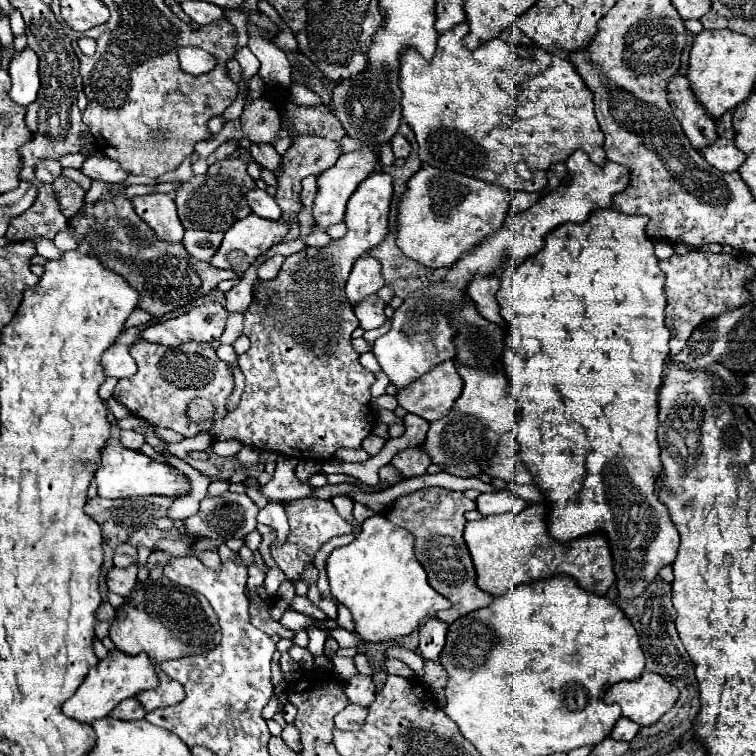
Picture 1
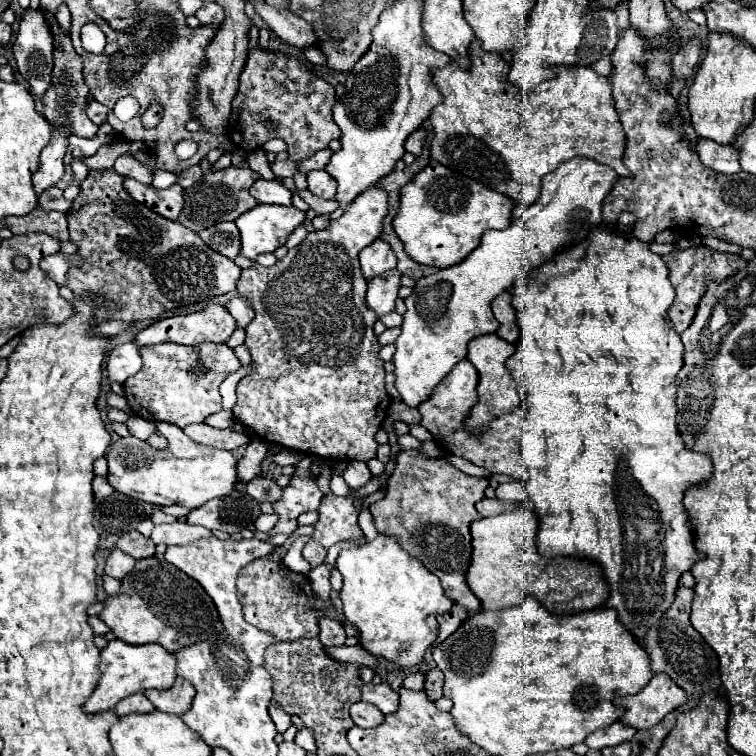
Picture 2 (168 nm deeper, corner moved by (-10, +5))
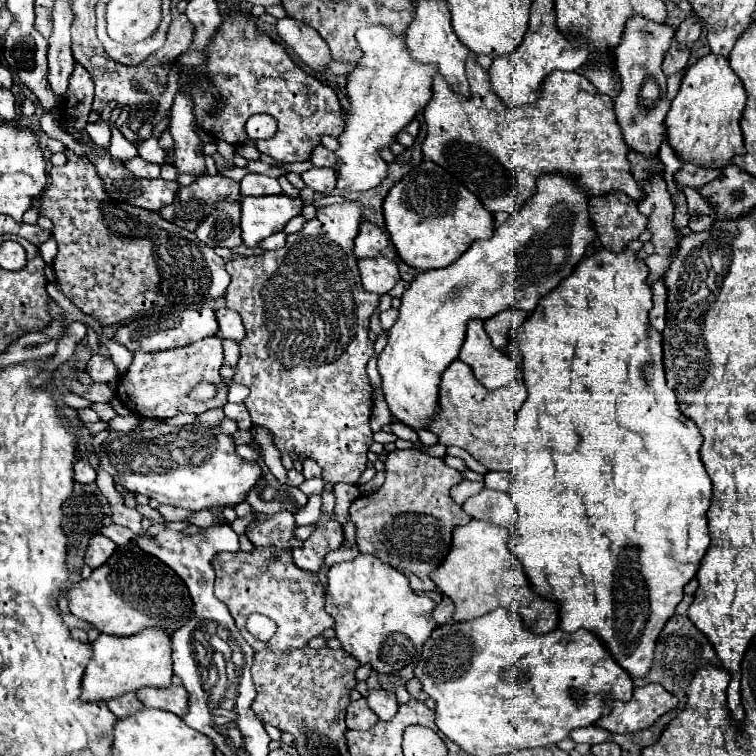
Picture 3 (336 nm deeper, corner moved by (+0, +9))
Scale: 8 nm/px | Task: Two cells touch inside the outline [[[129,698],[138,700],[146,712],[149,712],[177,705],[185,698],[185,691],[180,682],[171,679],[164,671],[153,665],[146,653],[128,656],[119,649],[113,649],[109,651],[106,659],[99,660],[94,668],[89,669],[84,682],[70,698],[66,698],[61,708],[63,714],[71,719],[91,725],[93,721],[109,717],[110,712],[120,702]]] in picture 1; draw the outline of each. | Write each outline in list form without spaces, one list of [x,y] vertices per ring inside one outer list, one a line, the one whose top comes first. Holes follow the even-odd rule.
[[[113,649],[113,651],[109,651],[106,659],[99,660],[94,668],[89,669],[84,682],[78,686],[70,698],[66,698],[61,707],[63,714],[75,721],[89,725],[93,721],[109,717],[110,712],[120,702],[129,698],[136,698],[141,691],[158,687],[157,668],[150,662],[150,658],[146,653],[128,656],[119,649]]]
[[[157,668],[157,677],[158,687],[141,691],[135,698],[146,709],[146,712],[177,705],[185,698],[184,686],[180,682],[168,677],[160,668]]]

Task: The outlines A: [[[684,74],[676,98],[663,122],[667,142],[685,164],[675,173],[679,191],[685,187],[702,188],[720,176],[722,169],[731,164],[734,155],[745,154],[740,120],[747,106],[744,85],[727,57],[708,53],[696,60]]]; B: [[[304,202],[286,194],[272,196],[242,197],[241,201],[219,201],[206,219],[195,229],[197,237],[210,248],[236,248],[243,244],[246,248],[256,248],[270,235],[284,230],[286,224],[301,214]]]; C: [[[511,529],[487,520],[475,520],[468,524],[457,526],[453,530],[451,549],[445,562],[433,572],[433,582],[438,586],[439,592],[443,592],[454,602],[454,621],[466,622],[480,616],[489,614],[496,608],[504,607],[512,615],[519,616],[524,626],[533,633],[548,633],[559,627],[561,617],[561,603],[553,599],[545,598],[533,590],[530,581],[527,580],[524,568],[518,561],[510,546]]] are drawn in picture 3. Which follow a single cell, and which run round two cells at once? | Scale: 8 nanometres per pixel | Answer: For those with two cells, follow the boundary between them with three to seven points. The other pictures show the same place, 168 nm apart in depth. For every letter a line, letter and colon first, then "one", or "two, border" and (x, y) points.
A: two, border (685, 162), (693, 161), (699, 165), (719, 167), (721, 169)
B: two, border (240, 201), (238, 228), (242, 243)
C: one

